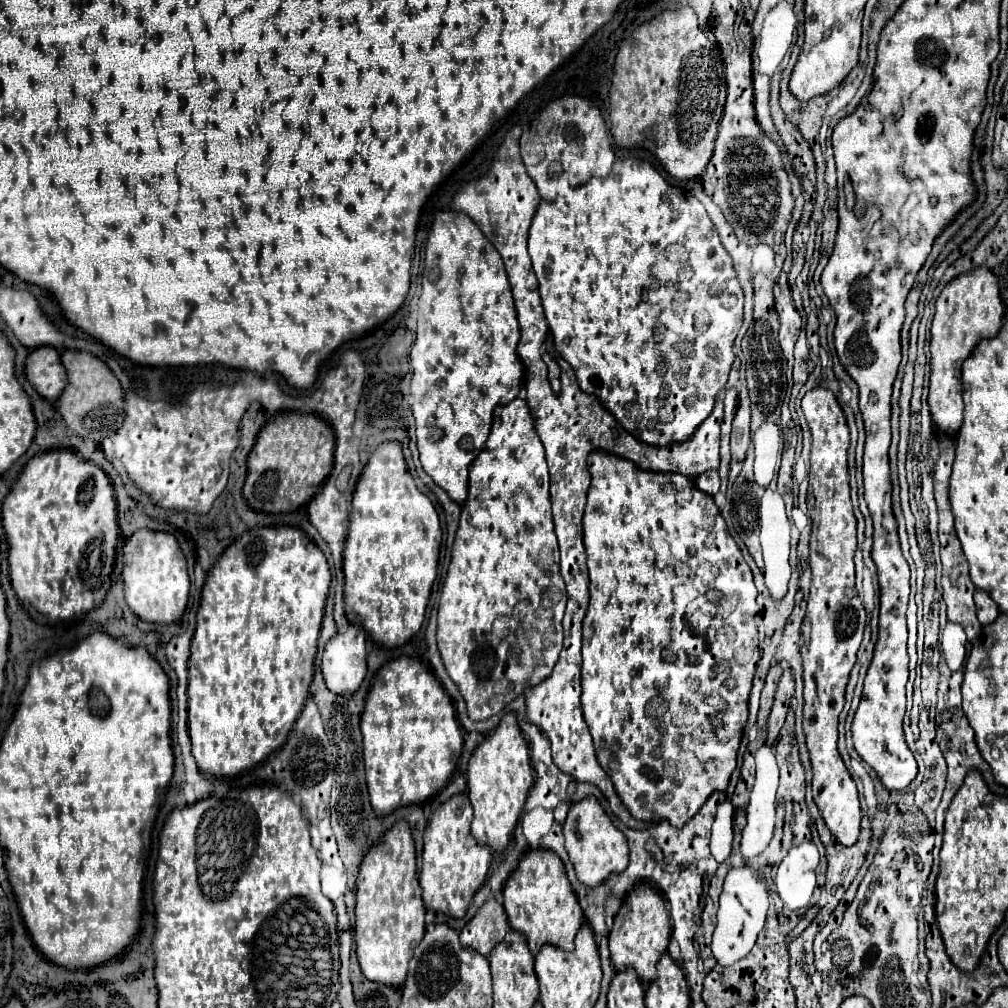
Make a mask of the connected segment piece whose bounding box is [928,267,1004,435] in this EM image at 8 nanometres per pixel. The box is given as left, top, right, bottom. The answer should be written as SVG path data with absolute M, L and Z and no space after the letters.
M976 267L968 273L954 277L936 299L936 315L932 319L932 341L930 341L930 411L932 421L938 427L948 427L952 435L958 433L962 423L962 377L960 367L972 353L976 343L986 335L996 335L1004 317L1004 305L1000 301L998 277L988 267Z

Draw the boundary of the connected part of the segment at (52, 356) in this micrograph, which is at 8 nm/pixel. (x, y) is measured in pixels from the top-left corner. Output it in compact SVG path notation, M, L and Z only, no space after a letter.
M40 347L28 355L26 377L34 385L34 389L52 403L62 395L64 387L68 385L60 353L54 347Z

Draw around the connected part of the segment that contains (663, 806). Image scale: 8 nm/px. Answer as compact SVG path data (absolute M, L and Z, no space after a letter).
M592 451L588 455L588 471L592 477L588 501L582 519L582 539L586 547L586 565L590 571L590 605L584 617L582 637L582 711L594 739L596 755L602 769L610 775L616 793L626 809L636 819L644 821L670 821L682 827L692 819L714 791L726 791L730 775L736 769L736 753L740 747L742 731L748 721L748 695L752 677L760 661L758 651L758 591L752 571L742 557L736 541L728 533L726 521L706 493L702 493L692 479L680 473L646 471L608 451Z

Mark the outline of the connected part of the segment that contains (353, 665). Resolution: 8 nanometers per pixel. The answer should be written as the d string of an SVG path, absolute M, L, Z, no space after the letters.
M350 623L324 645L322 675L330 691L350 695L360 687L366 675L366 641L366 629Z

